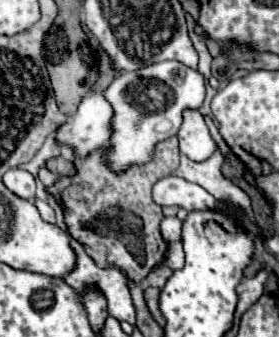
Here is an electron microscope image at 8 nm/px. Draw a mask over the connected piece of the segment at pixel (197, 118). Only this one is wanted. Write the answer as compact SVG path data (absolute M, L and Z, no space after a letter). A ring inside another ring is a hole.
M185 110L177 138L179 138L179 150L195 162L207 160L217 150L209 134L209 128L203 120L203 114L199 110Z

